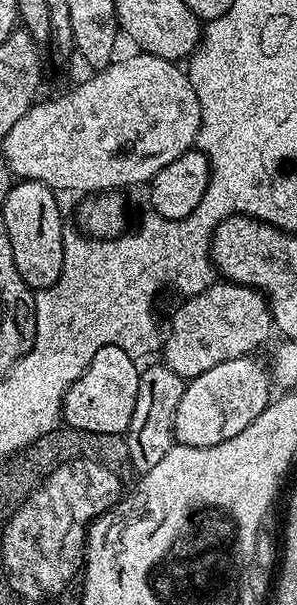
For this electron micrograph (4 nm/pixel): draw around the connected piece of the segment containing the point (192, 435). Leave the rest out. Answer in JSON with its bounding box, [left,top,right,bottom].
[175,355,272,447]

